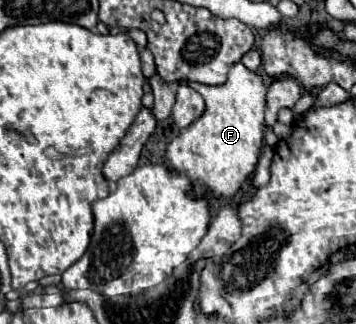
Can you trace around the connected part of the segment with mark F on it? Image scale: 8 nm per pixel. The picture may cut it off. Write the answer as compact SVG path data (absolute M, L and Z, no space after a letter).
M235 63L229 69L227 85L199 85L197 82L178 82L193 87L203 95L207 109L203 117L191 123L187 129L177 135L165 153L167 169L189 177L193 197L227 197L233 199L241 185L251 179L261 147L263 147L263 129L265 129L265 85L263 79L249 71L243 63Z

